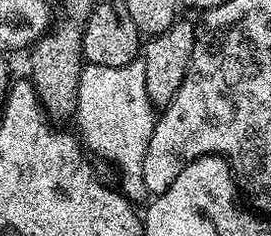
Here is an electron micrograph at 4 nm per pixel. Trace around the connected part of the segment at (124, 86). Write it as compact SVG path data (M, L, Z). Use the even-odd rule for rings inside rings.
M136 59L125 67L101 67L84 64L81 83L77 87L77 107L74 120L79 121L78 136L92 154L104 157L123 172L121 192L132 203L146 202L149 194L145 187L145 151L153 135L157 116L145 91L145 67Z

